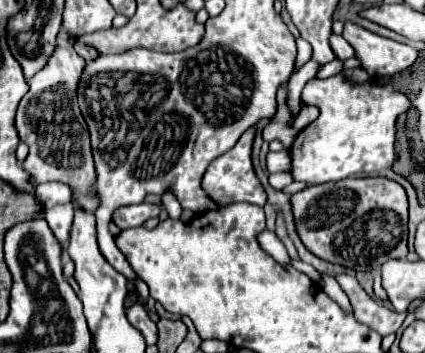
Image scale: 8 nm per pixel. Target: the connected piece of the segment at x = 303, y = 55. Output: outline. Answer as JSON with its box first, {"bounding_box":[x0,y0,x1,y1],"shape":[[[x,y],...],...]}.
{"bounding_box":[296,38,312,68],"shape":[[[296,38],[296,44],[298,44],[298,62],[296,62],[296,68],[300,68],[304,62],[310,60],[312,46],[304,38]]]}

